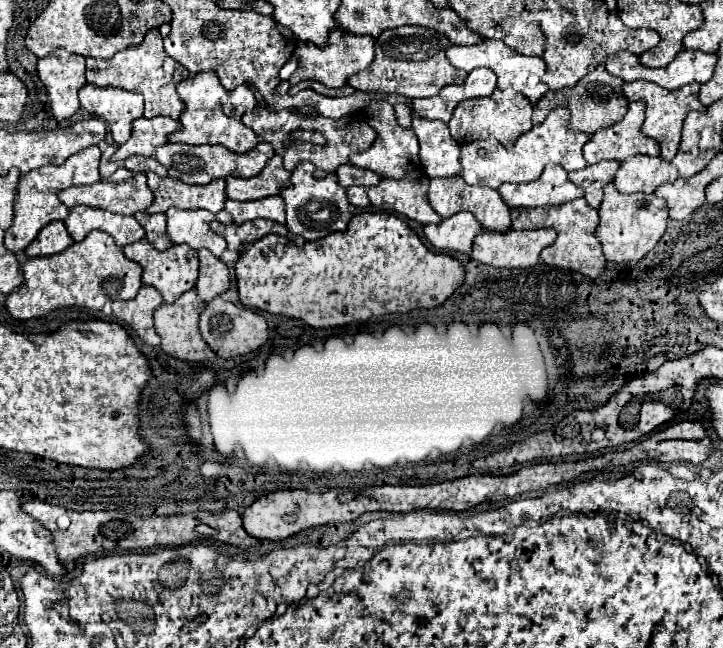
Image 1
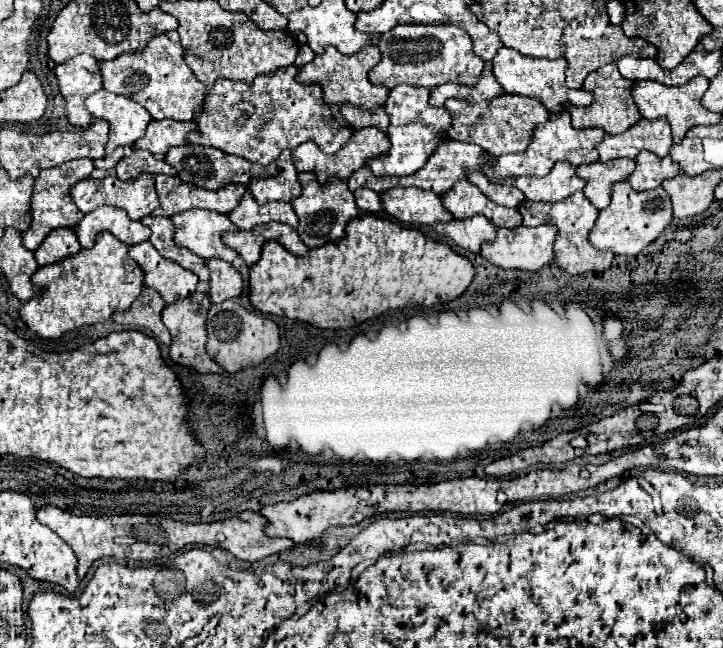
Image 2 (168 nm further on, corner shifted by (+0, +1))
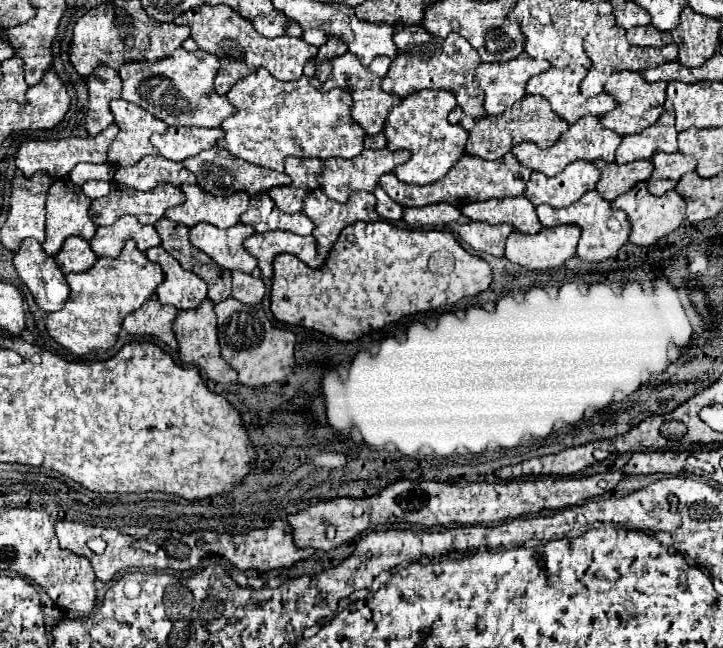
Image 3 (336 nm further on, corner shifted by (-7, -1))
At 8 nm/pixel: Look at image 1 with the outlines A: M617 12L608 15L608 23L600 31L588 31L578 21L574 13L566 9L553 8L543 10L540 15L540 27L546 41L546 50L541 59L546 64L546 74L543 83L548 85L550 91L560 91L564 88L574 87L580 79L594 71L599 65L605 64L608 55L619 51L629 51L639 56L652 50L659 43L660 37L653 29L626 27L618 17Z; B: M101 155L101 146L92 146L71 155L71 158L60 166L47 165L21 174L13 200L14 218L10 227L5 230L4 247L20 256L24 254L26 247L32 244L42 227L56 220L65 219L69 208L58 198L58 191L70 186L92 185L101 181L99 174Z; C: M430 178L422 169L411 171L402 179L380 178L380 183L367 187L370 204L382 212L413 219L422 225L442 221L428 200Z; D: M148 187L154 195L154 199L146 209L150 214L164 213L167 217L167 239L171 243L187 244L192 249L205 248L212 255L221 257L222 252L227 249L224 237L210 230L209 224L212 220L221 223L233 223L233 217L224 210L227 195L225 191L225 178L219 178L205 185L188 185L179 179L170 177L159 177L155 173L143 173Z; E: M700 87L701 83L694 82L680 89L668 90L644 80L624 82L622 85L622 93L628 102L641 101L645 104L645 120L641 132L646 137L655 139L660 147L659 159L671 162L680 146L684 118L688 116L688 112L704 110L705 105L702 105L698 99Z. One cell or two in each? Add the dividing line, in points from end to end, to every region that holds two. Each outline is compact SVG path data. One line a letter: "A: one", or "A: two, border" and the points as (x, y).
A: one
B: one
C: one
D: two, border (223, 210), (211, 212), (203, 208), (182, 209), (172, 206), (165, 214)
E: one

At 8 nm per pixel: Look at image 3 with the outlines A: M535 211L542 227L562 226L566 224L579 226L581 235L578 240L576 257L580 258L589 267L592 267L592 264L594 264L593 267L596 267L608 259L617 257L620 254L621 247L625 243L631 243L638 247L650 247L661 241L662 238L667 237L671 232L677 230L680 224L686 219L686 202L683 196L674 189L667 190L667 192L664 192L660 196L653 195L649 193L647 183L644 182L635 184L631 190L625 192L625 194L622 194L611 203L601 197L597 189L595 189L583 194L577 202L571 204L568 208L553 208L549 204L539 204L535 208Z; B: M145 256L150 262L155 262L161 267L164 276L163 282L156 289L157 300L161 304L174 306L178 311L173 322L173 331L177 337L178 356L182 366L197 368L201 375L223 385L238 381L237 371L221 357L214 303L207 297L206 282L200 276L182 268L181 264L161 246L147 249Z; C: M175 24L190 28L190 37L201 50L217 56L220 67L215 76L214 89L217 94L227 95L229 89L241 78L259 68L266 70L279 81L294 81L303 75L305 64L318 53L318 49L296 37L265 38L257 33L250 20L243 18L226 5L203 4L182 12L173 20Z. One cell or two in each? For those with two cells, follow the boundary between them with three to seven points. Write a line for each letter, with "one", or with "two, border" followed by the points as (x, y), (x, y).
A: two, border (610, 203), (614, 209), (620, 209), (628, 219), (628, 242)
B: two, border (206, 297), (195, 307), (188, 307), (178, 311)
C: one

